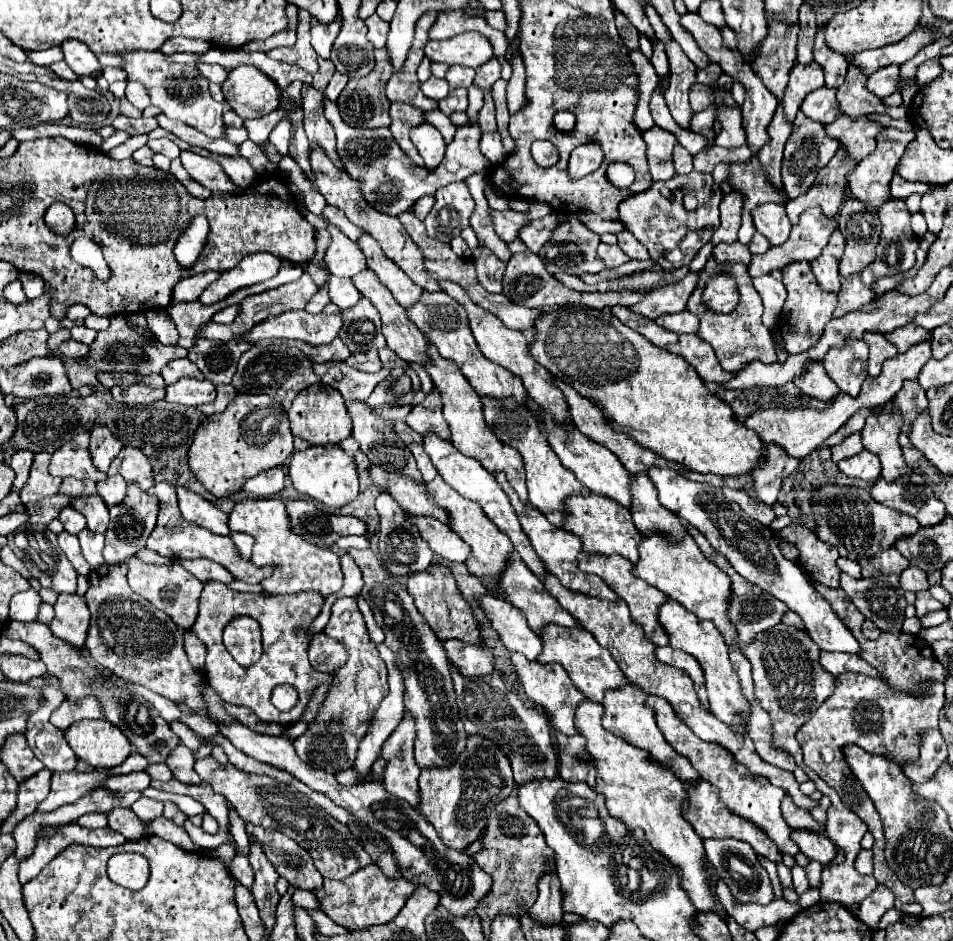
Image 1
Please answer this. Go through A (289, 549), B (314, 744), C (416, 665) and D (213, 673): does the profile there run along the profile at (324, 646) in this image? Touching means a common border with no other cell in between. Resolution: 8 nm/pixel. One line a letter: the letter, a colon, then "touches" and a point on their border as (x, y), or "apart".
A: apart
B: touches (342, 645)
C: apart
D: touches (310, 662)

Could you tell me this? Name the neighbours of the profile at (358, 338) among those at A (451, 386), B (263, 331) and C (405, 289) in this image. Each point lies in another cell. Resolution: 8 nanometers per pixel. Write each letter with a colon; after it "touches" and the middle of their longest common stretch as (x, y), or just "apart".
A: apart
B: touches (342, 324)
C: apart

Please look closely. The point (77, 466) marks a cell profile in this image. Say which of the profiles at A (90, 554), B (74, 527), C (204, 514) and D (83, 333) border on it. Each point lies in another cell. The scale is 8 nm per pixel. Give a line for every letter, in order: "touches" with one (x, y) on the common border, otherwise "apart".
A: apart
B: apart
C: apart
D: apart

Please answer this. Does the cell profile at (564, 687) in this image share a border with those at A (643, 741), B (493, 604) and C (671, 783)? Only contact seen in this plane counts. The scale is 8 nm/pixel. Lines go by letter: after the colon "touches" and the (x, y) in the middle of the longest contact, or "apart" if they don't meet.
A: apart
B: touches (523, 654)
C: touches (574, 715)

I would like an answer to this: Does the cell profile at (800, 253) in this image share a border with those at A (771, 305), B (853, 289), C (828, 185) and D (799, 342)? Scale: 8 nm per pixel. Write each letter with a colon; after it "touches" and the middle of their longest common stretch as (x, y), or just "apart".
A: touches (761, 275)
B: apart
C: touches (813, 207)
D: touches (794, 262)

